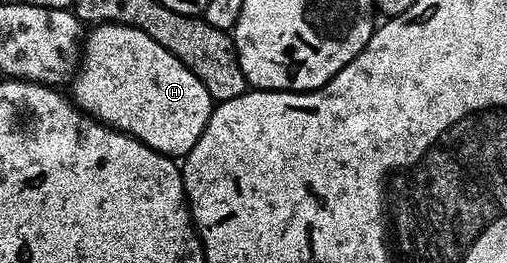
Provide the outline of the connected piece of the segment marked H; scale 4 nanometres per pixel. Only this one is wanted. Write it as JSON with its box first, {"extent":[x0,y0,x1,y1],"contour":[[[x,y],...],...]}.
{"extent":[73,22,213,160],"contour":[[[101,22],[88,30],[81,42],[81,63],[73,75],[75,105],[165,156],[176,160],[186,156],[201,140],[213,109],[205,84],[173,52],[137,28]]]}

